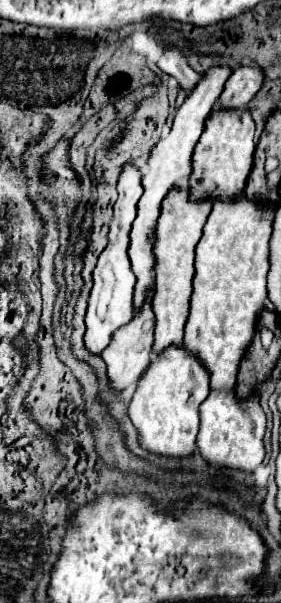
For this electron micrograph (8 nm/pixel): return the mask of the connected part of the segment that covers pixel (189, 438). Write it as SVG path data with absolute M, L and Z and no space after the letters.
M168 349L164 357L156 357L148 373L140 377L140 385L128 407L128 417L138 431L138 445L148 453L162 457L192 457L196 453L198 407L208 397L208 373L188 357L188 351Z

